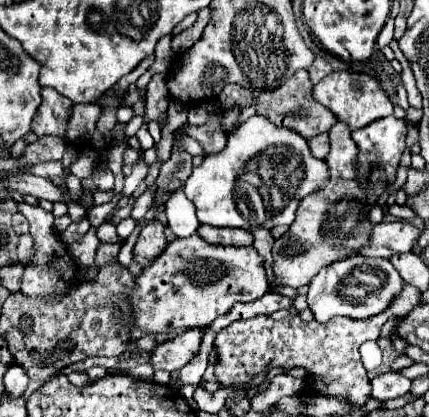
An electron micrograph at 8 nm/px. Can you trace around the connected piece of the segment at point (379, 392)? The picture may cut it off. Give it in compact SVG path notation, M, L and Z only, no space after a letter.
M384 373L378 375L376 379L370 381L372 383L372 397L378 401L386 401L386 399L394 399L400 395L406 395L410 391L410 379L406 379L400 373Z

